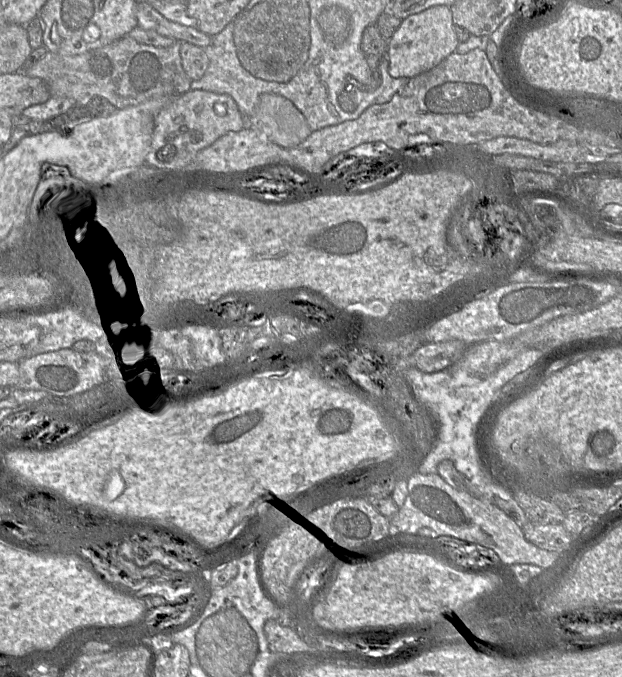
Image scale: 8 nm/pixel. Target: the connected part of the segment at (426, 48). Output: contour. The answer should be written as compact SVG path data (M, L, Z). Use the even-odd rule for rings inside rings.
M436 5L403 19L387 42L388 72L393 78L413 78L431 70L455 52L459 40L449 6Z

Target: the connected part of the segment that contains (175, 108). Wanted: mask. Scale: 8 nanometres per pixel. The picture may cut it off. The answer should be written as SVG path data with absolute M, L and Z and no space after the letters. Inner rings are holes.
M189 90L162 108L154 118L150 151L144 164L158 169L182 169L202 149L228 132L240 131L247 125L234 99L228 94L206 90Z

